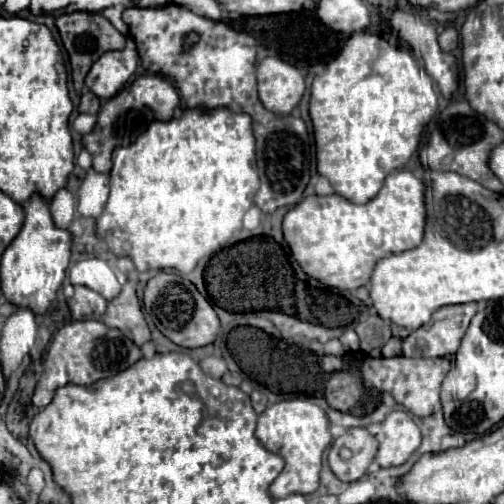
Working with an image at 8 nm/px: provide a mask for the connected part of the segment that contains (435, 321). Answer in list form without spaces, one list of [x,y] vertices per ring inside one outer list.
[[[476,302],[442,306],[432,314],[428,324],[414,330],[404,340],[402,354],[414,358],[452,356],[458,350],[460,340],[476,312],[478,312]]]

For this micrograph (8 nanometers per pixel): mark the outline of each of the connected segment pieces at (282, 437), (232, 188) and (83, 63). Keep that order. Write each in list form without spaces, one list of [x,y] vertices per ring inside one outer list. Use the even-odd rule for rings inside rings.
[[[294,398],[294,400],[284,400],[268,406],[260,416],[258,416],[258,426],[256,426],[256,438],[260,444],[284,458],[284,470],[278,474],[278,478],[270,484],[268,492],[274,500],[286,498],[290,494],[312,494],[318,488],[318,476],[320,476],[320,466],[322,466],[322,454],[330,446],[332,436],[328,432],[328,418],[324,410],[314,404],[308,398]]]
[[[186,108],[180,118],[152,122],[130,146],[116,148],[112,162],[110,196],[96,220],[98,236],[106,240],[112,254],[132,258],[140,272],[168,268],[192,272],[202,258],[216,254],[218,248],[222,250],[232,234],[242,228],[242,216],[260,188],[252,118],[228,108],[200,112]]]
[[[72,12],[72,14],[62,14],[56,18],[56,28],[60,32],[62,44],[68,52],[70,58],[70,68],[72,68],[72,82],[74,90],[80,92],[84,86],[84,78],[90,70],[90,66],[108,50],[122,50],[126,44],[126,38],[100,14],[90,14],[90,12]]]

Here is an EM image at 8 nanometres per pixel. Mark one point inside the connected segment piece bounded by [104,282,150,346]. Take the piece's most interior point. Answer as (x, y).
(124, 312)

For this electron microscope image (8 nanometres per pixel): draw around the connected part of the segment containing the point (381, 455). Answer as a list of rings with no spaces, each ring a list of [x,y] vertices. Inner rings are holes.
[[[394,410],[388,414],[388,418],[382,422],[382,430],[378,432],[376,438],[380,442],[376,462],[382,468],[404,464],[422,442],[420,428],[402,410]]]

